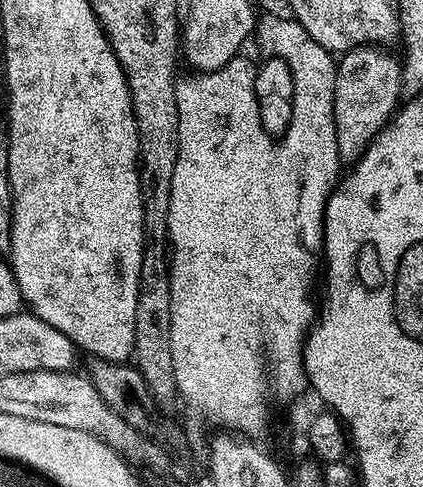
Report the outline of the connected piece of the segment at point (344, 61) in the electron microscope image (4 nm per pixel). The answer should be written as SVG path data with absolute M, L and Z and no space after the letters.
M373 45L346 51L338 60L334 89L334 126L342 162L353 163L368 147L368 143L390 121L402 94L402 64L400 60Z

